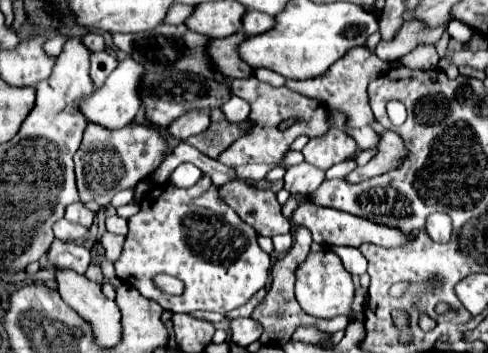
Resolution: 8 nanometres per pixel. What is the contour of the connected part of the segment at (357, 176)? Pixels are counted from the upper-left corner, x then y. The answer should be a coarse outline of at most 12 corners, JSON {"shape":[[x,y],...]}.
{"shape":[[383,129],[381,151],[347,177],[349,183],[383,175],[399,167],[407,155],[397,133]]}

